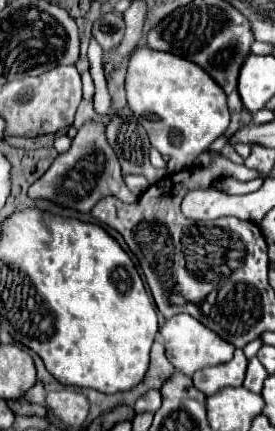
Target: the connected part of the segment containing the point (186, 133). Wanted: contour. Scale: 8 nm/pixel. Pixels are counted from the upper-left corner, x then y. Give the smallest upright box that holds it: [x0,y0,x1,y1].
[127,48,229,172]

